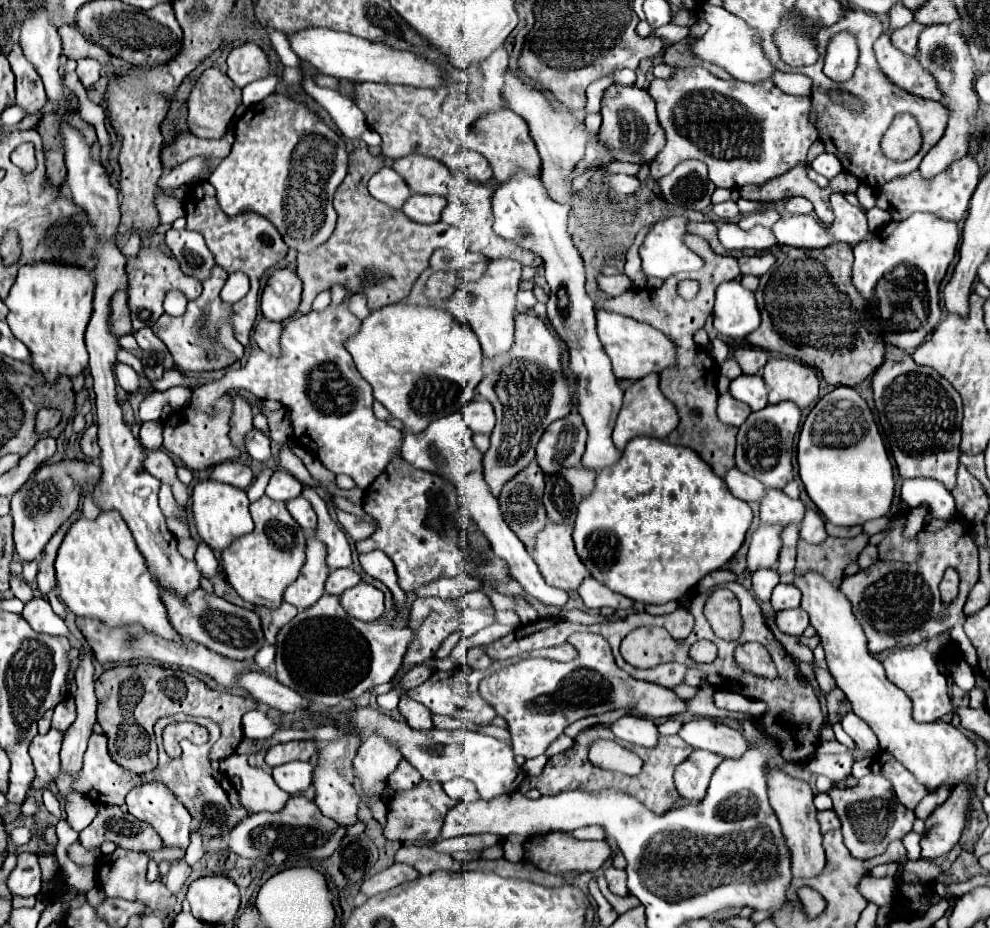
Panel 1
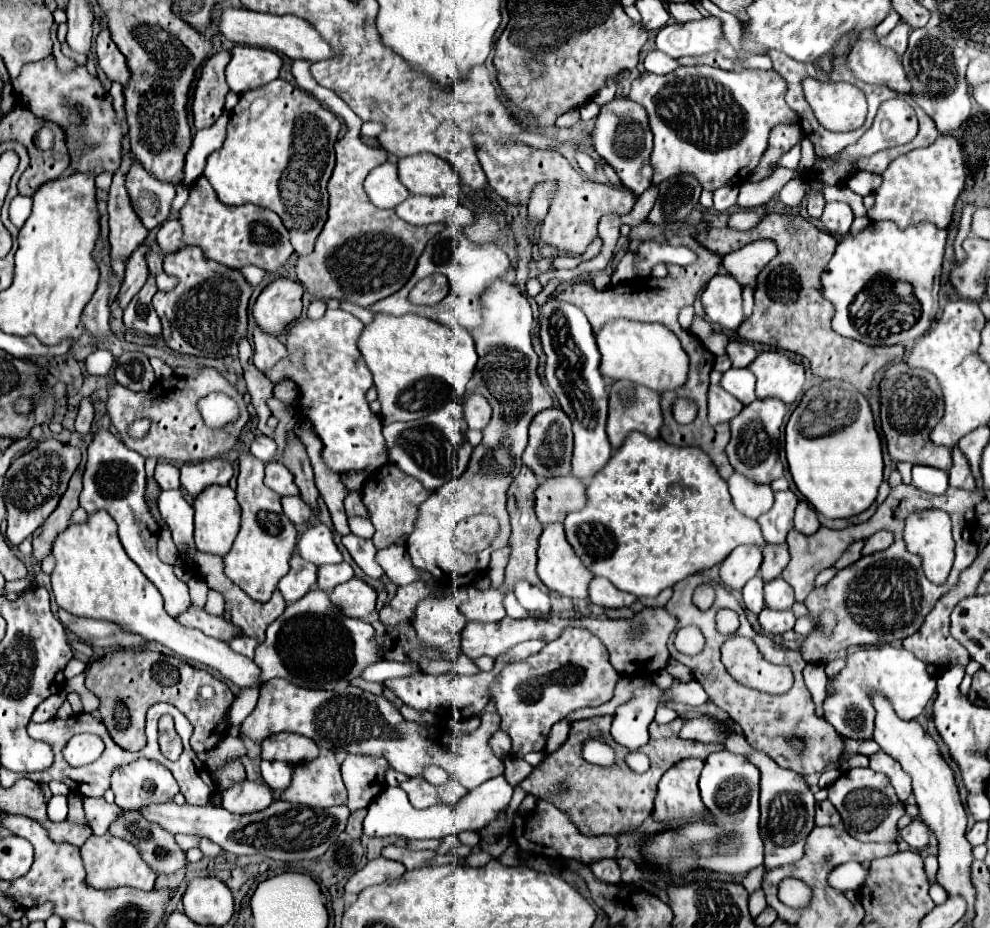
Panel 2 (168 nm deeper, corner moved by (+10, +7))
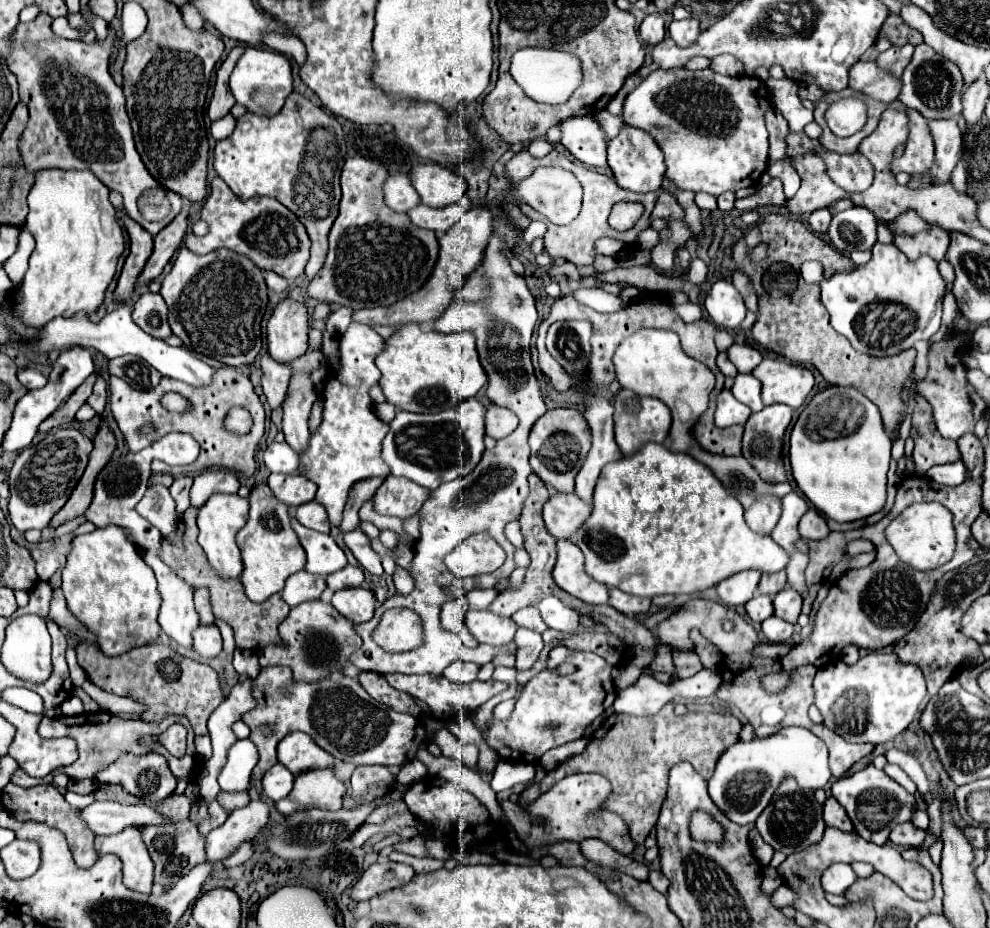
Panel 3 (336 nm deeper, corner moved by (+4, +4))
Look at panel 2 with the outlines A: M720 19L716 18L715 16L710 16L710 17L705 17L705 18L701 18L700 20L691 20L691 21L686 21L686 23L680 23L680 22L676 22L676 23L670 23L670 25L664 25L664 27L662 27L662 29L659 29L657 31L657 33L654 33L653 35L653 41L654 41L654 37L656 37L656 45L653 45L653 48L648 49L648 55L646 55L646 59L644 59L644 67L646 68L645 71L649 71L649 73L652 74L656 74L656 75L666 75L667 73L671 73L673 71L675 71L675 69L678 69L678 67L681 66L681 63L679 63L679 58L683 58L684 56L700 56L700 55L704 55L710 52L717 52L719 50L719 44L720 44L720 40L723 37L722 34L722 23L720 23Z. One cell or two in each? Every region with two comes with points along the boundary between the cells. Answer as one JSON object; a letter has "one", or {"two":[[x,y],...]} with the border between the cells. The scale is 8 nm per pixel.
{"A":{"two":[[653,48],[661,50],[677,59]]}}

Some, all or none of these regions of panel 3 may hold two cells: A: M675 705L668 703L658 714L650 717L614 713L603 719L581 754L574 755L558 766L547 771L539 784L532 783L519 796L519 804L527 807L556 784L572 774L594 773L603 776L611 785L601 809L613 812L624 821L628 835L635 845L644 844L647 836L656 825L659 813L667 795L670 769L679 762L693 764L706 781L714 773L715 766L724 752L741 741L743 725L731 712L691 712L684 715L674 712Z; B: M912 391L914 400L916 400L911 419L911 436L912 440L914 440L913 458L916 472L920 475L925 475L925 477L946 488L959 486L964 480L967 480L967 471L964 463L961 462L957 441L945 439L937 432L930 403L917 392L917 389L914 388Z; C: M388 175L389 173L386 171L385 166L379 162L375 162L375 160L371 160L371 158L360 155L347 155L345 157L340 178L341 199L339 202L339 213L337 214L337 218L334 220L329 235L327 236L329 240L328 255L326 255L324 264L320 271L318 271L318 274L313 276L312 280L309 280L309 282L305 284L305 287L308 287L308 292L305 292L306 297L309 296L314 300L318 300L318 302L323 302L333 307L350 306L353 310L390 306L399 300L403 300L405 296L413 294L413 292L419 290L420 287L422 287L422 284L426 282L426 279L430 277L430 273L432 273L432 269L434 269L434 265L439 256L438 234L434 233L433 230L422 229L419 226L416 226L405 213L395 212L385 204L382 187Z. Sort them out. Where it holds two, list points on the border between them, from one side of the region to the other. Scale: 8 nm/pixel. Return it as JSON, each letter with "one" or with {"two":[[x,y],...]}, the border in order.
{"A":"one","B":{"two":[[960,461],[933,465],[925,474]]},"C":"one"}

